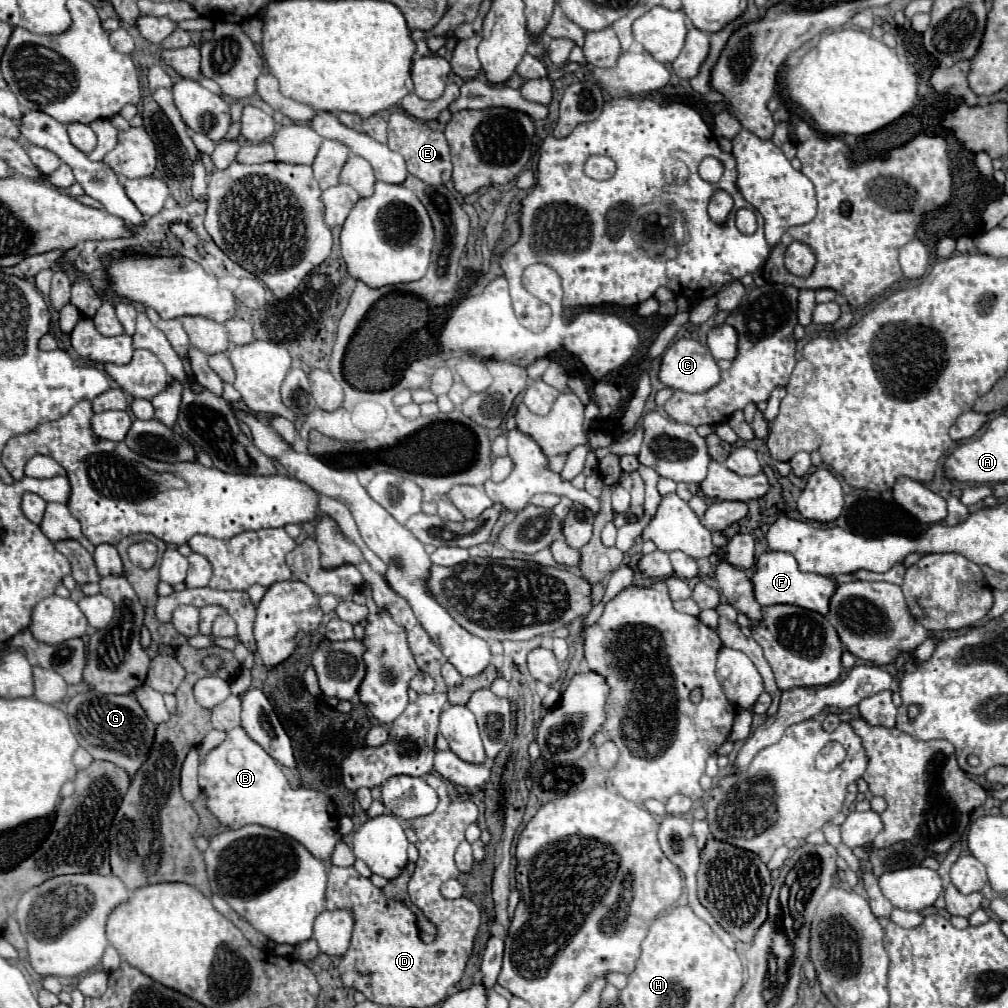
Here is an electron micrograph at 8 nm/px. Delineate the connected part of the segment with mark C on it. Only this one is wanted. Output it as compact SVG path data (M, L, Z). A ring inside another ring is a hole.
M708 335L704 344L698 343L693 338L682 338L674 341L662 355L662 363L660 363L660 371L658 371L658 379L676 391L686 391L686 393L702 393L708 391L710 387L714 387L721 379L722 368L719 362L730 359L714 359L710 355L708 349Z

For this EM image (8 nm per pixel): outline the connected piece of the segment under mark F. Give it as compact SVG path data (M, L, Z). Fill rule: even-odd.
M780 551L762 553L756 561L756 571L754 571L750 581L754 585L754 595L756 595L756 601L760 605L790 603L790 605L798 605L802 609L818 611L822 615L828 613L828 601L836 589L834 579L824 577L824 575L816 575L816 573L800 571L796 559L790 553L780 553Z

